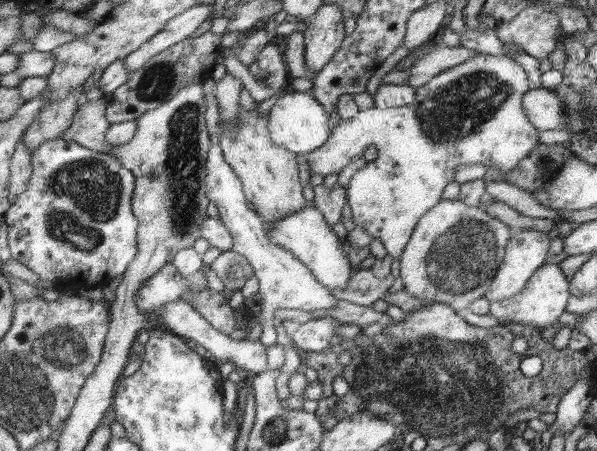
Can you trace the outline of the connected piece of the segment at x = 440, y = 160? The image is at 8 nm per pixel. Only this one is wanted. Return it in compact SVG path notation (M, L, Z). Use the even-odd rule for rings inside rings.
M478 53L457 68L453 67L416 88L416 98L409 105L359 110L356 116L344 119L333 128L328 140L320 148L305 155L311 174L334 177L363 151L374 145L378 158L367 162L347 185L348 203L355 225L360 225L371 237L381 239L387 255L399 258L408 245L420 219L440 201L445 201L449 185L453 185L454 171L461 165L480 163L488 169L509 173L540 145L539 130L532 124L522 99L532 87L527 73L513 58Z

